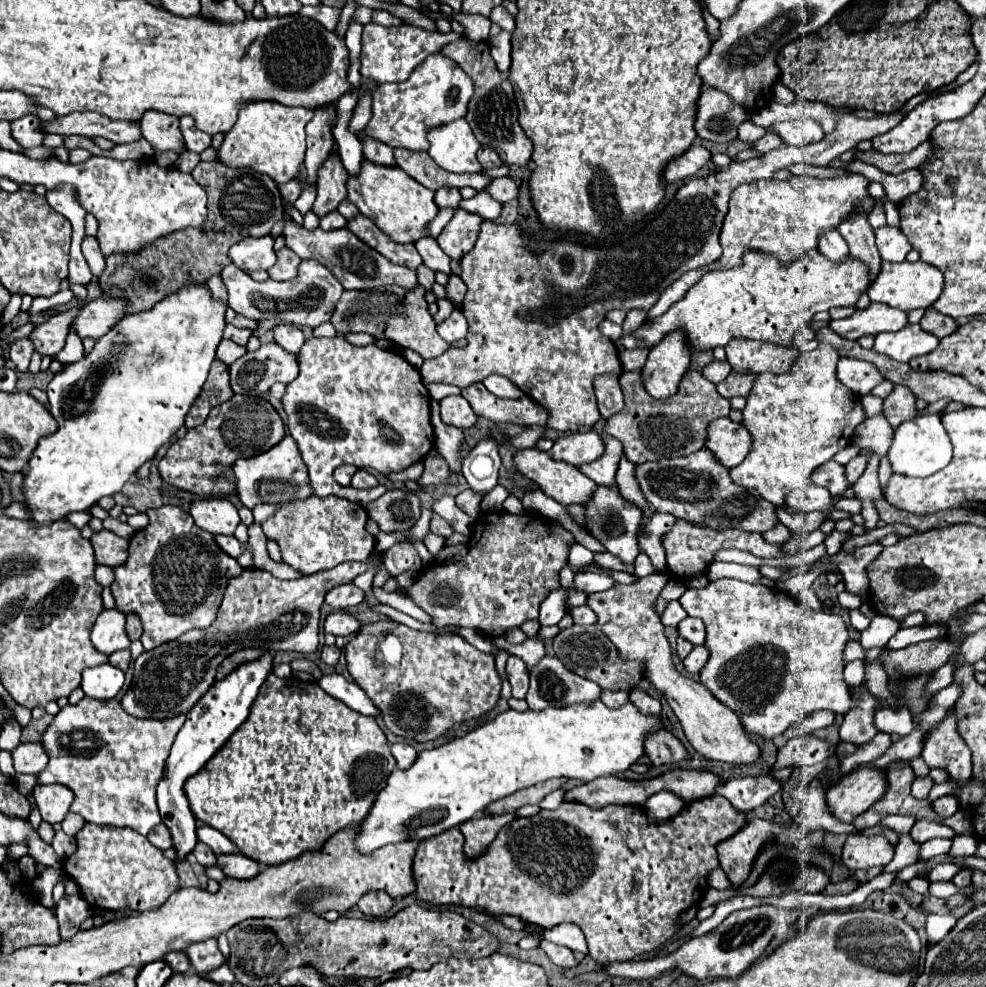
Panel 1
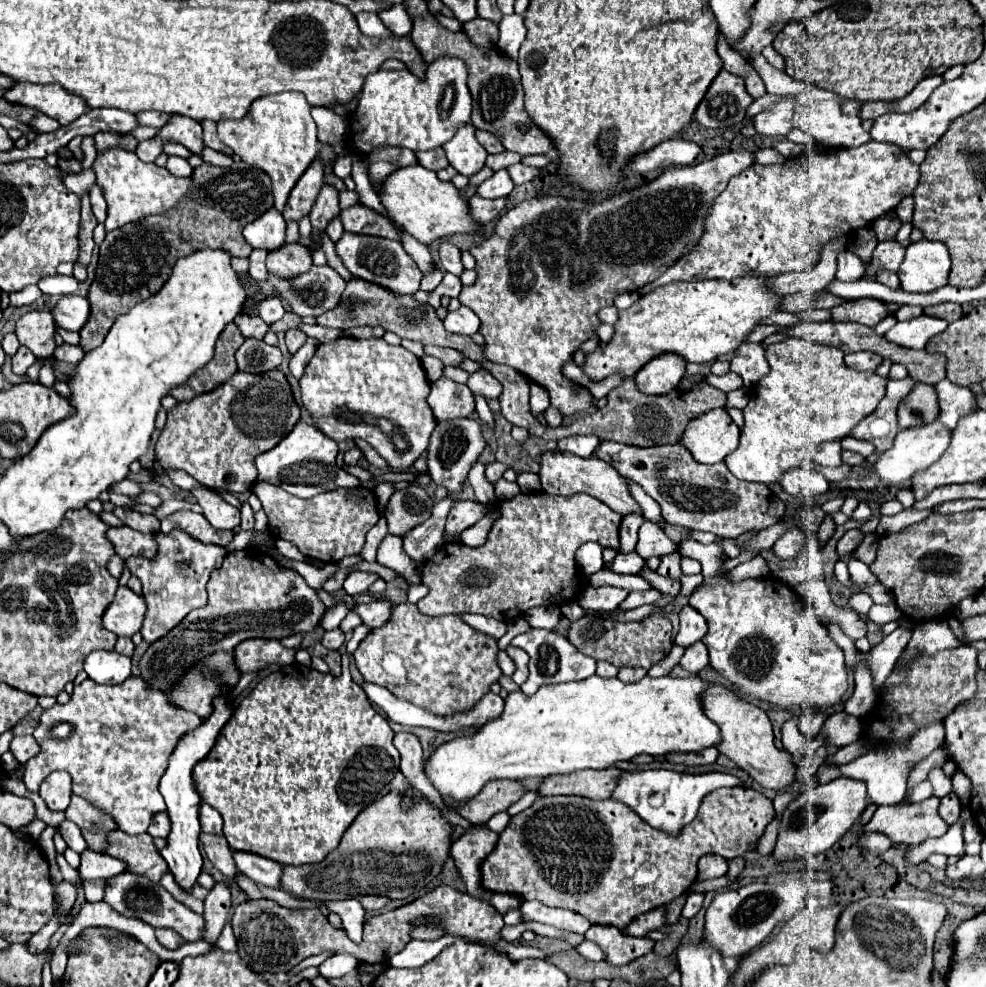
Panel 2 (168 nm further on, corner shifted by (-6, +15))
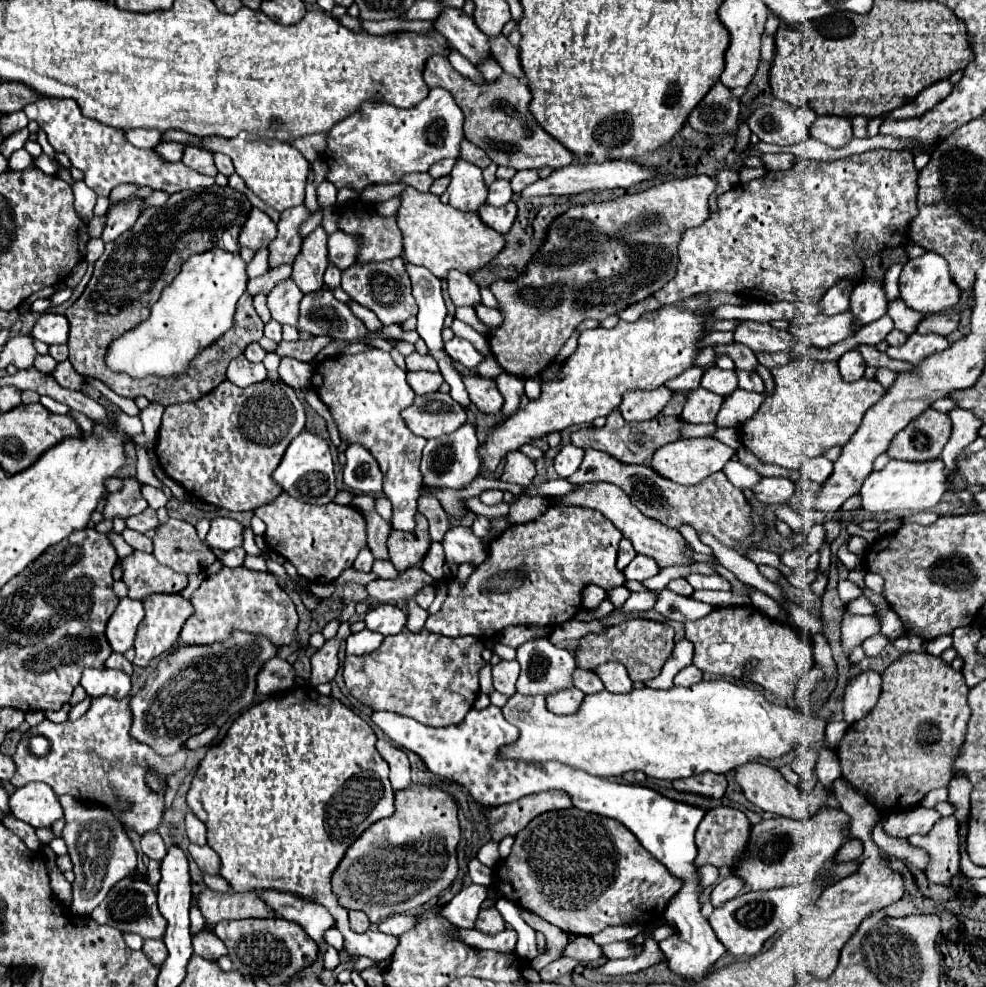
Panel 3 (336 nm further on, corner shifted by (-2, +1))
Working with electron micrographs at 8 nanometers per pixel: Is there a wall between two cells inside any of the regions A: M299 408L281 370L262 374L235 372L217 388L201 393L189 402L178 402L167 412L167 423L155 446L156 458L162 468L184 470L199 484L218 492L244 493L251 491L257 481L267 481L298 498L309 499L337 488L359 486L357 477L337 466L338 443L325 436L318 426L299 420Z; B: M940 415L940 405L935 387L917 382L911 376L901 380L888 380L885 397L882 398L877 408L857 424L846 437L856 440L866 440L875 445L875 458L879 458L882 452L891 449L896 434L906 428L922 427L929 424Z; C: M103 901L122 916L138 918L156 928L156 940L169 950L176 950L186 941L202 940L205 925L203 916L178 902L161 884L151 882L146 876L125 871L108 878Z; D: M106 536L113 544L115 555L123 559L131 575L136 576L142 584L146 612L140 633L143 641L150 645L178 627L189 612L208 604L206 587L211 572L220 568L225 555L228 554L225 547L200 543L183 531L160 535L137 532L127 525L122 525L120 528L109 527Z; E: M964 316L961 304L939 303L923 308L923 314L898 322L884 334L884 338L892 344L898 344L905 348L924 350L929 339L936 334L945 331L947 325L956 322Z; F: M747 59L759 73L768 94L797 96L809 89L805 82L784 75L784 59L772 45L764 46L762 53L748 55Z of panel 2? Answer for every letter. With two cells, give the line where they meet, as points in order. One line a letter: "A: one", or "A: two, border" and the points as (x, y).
A: two, border (299, 420), (272, 448), (260, 453), (255, 458), (254, 464), (258, 480)
B: two, border (918, 383), (897, 405), (895, 415), (900, 429)
C: two, border (156, 928), (170, 928), (185, 941)
D: two, border (154, 534), (157, 550), (152, 559), (146, 559), (141, 555), (133, 555), (124, 561)
E: two, border (923, 313), (940, 317), (950, 322)
F: two, border (762, 52), (762, 55), (772, 65), (783, 71)

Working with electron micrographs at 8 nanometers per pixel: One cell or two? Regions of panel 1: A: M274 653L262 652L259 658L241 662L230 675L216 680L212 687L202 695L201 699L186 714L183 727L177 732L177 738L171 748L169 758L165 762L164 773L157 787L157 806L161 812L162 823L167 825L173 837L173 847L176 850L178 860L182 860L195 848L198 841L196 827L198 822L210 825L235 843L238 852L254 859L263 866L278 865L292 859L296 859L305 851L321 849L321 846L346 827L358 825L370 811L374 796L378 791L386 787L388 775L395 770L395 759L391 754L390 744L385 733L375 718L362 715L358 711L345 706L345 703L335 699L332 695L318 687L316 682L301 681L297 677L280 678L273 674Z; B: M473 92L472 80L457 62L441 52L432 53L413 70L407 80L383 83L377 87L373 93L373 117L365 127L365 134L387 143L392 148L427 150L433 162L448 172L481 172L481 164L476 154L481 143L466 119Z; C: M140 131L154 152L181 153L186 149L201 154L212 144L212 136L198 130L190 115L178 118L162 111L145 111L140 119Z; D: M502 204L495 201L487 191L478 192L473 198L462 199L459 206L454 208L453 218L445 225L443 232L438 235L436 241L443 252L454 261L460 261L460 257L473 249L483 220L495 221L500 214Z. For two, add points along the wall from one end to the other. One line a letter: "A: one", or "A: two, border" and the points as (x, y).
A: two, border (271, 671), (260, 686), (246, 718), (203, 766), (183, 783), (188, 805), (198, 821)
B: two, border (465, 117), (460, 116), (449, 122), (430, 126), (425, 135), (428, 142), (427, 150)
C: two, border (180, 118), (179, 127), (185, 148)
D: two, border (458, 207), (478, 214), (483, 219)

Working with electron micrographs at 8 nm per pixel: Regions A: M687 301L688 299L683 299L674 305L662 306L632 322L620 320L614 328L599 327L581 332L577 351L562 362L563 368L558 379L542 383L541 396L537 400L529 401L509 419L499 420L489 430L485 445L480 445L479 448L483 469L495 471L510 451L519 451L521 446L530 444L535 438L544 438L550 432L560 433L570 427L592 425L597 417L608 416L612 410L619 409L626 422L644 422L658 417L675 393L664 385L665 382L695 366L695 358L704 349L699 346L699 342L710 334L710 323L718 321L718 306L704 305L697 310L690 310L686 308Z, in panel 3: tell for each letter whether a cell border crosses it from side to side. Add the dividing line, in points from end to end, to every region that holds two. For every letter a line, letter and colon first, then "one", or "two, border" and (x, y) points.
A: two, border (663, 385), (661, 384), (652, 389), (628, 390), (621, 397), (618, 408)

